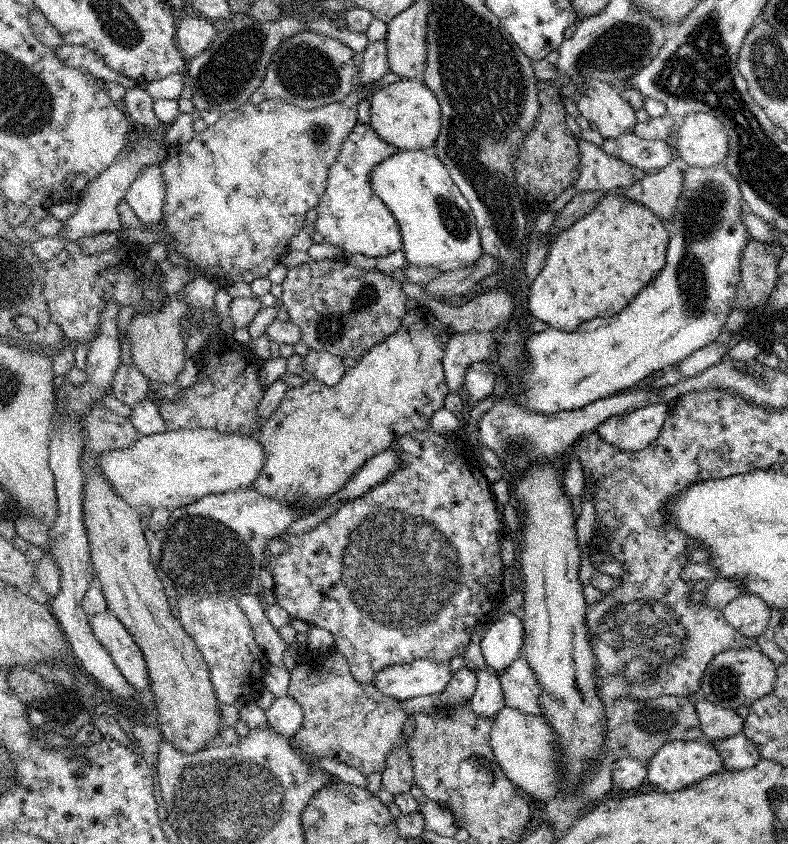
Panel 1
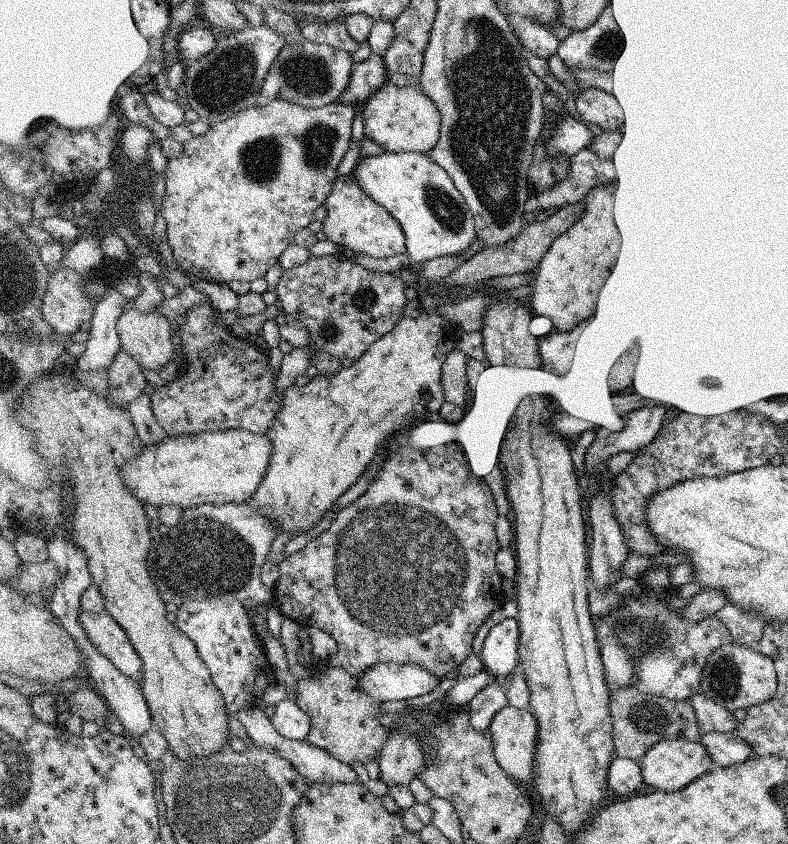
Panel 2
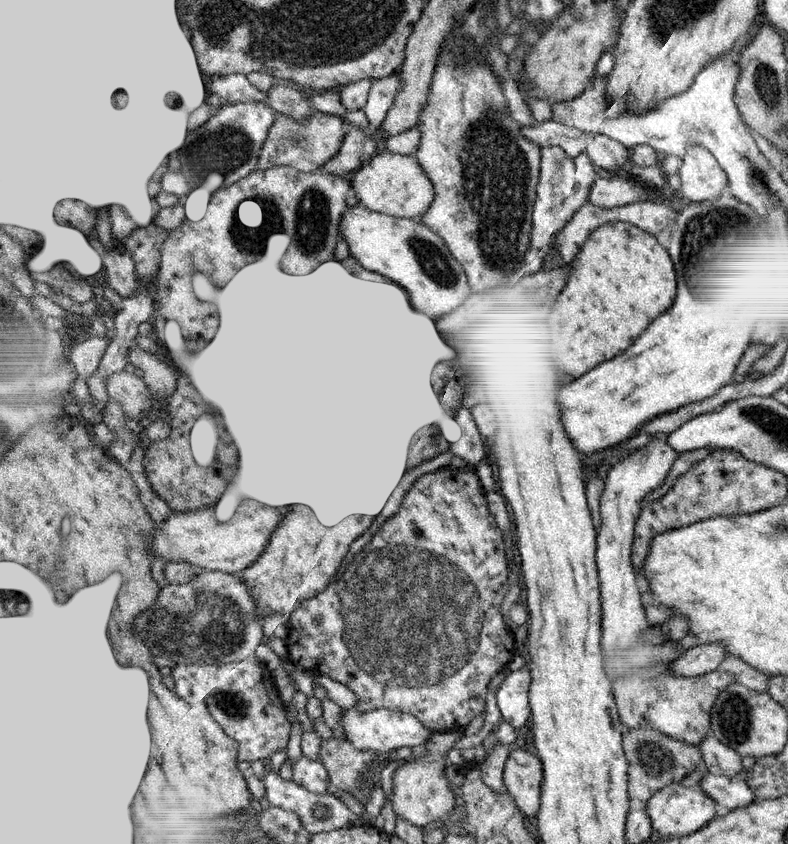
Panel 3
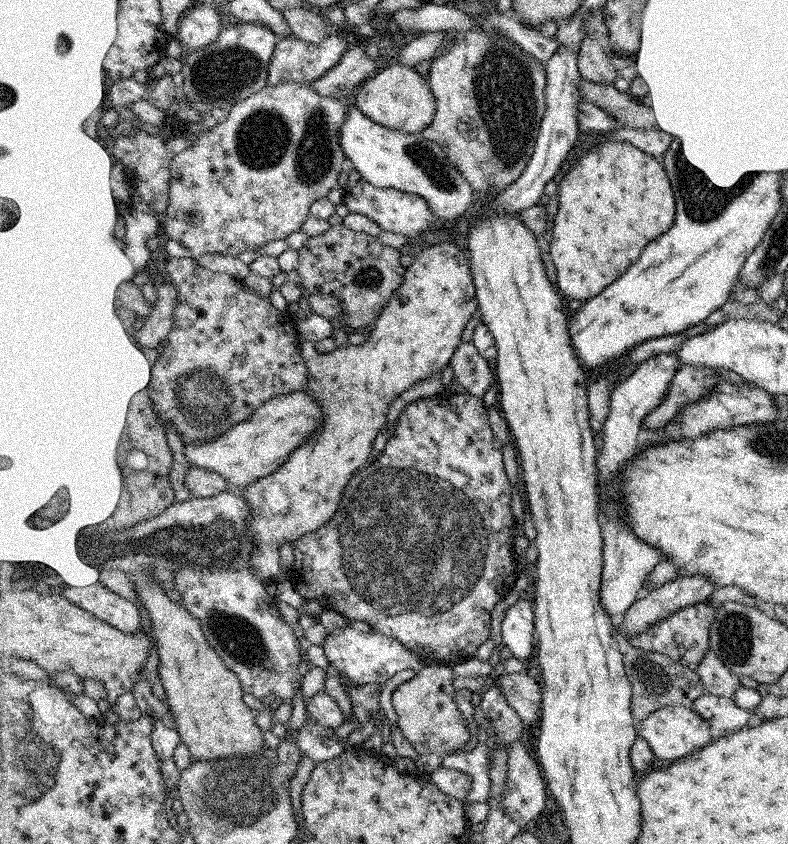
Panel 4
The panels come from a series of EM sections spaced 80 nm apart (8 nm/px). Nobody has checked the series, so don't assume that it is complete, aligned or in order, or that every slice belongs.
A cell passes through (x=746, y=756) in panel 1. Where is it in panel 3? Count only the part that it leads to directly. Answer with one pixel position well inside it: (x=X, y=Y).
(x=732, y=792)

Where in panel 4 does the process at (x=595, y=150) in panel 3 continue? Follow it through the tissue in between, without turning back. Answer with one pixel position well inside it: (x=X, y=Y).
(x=594, y=65)

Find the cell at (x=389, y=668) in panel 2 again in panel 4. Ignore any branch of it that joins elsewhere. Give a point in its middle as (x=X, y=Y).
(x=361, y=658)

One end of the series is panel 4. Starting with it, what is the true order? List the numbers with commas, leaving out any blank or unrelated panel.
4, 3, 2, 1

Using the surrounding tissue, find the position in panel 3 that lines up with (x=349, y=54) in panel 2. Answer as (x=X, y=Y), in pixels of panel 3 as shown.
(x=345, y=117)

